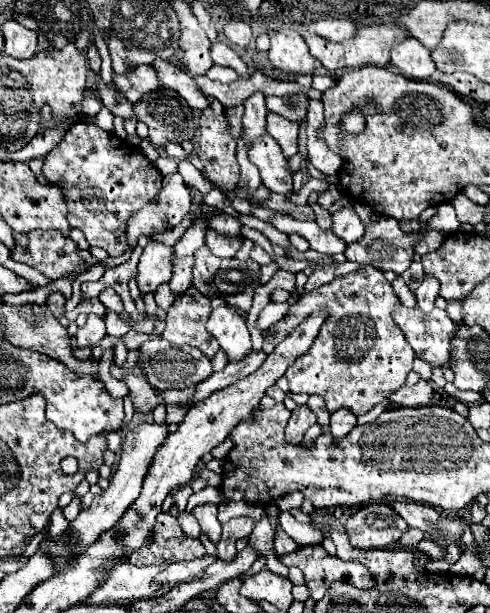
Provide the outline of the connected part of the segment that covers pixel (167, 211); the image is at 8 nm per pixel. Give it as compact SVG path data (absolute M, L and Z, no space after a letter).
M179 172L163 176L163 186L155 200L147 202L127 220L127 248L137 246L143 234L163 234L175 228L189 212L191 196Z

